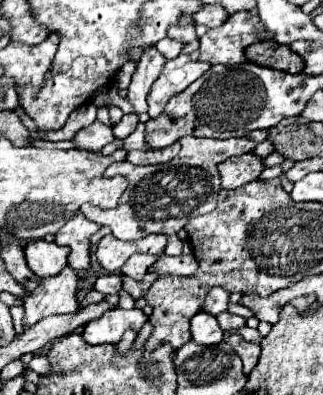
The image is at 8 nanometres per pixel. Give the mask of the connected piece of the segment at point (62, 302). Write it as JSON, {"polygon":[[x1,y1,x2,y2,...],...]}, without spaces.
{"polygon":[[65,267,55,277,45,277,41,285,35,289,35,293,25,297,23,327,29,329,29,325,35,325,47,315,75,313,79,309,75,291,77,291,77,273,71,267]]}

